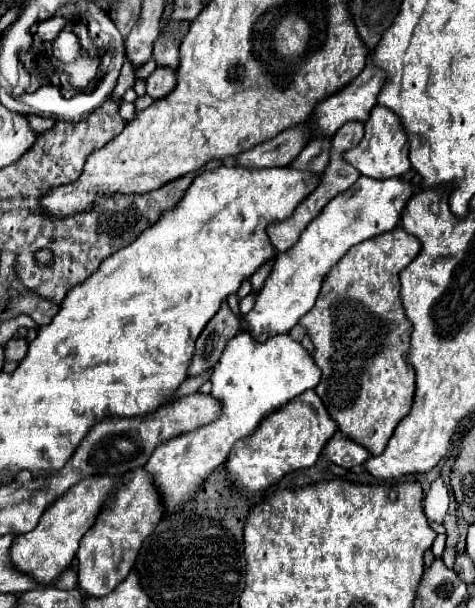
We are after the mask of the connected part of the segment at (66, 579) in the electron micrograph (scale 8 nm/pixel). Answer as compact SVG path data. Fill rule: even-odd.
M66 570L66 572L60 576L60 580L58 580L56 584L52 584L52 586L56 586L56 588L72 588L72 586L76 586L76 584L78 584L76 572L74 572L74 570Z

